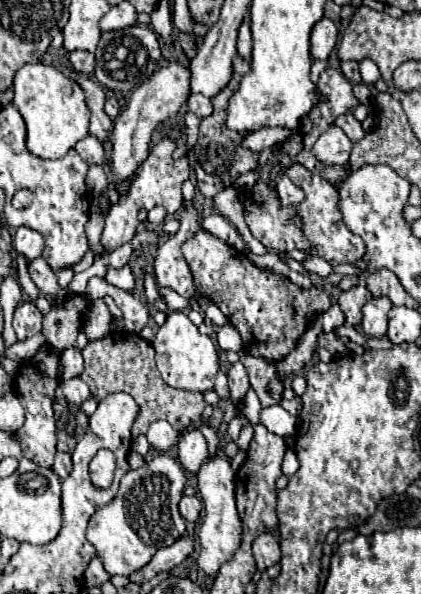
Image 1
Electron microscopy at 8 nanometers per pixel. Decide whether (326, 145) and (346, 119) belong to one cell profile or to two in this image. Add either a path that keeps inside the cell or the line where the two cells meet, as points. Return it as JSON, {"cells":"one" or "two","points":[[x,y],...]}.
{"cells":"two","points":[[335,123],[354,143]]}

